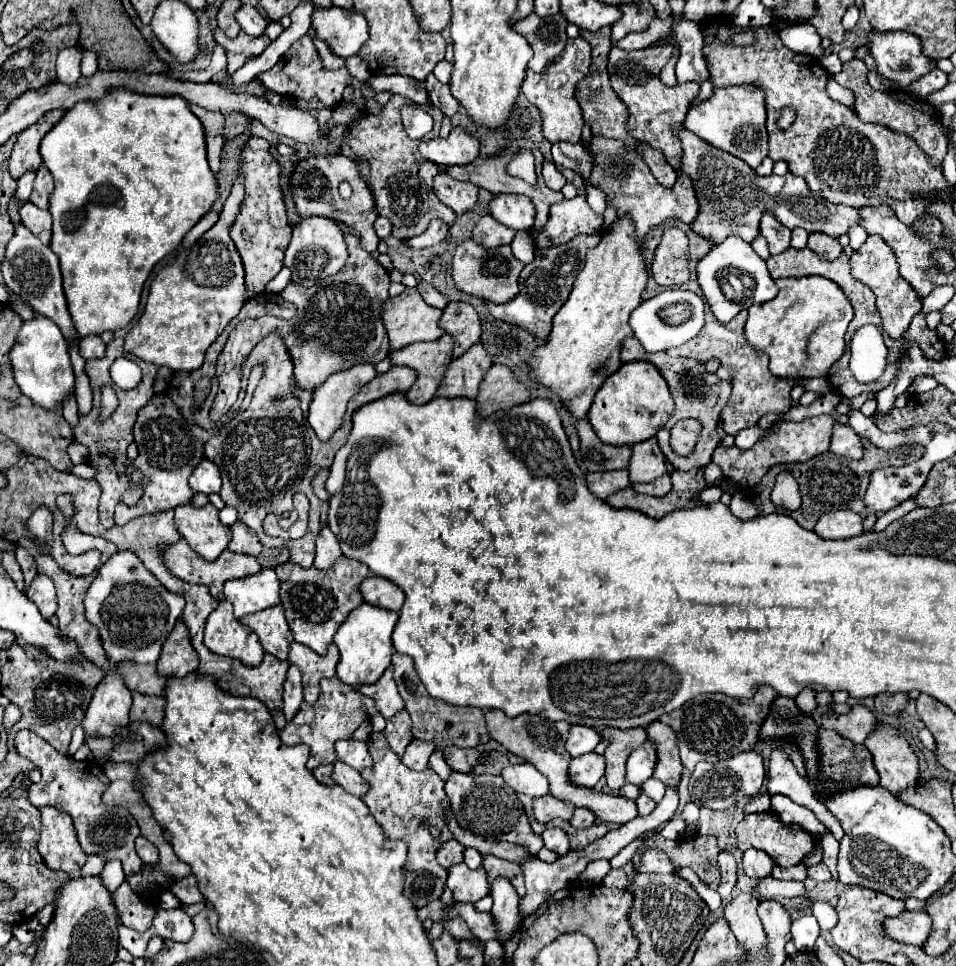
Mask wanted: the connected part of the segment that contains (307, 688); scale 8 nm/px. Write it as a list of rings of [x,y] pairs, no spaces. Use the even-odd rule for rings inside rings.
[[[292,643],[288,661],[296,665],[302,673],[302,685],[304,685],[304,701],[308,705],[314,705],[320,693],[320,679],[322,677],[334,677],[334,669],[338,663],[338,647],[332,643],[328,653],[322,657],[314,653],[310,647],[302,643]]]

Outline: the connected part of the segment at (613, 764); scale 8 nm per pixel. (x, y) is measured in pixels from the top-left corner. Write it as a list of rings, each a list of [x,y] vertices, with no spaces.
[[[642,727],[634,729],[604,729],[602,739],[608,741],[604,759],[606,759],[606,783],[610,789],[620,789],[624,785],[624,765],[628,755],[646,741],[646,731]]]

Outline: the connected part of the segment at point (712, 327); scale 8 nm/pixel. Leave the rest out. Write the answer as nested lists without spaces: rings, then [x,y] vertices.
[[[706,309],[706,325],[704,329],[688,343],[680,347],[672,347],[668,353],[674,357],[690,357],[696,361],[710,361],[718,359],[722,365],[728,365],[734,369],[732,377],[732,395],[726,403],[726,409],[722,409],[722,421],[724,431],[730,435],[736,435],[742,429],[754,427],[758,419],[766,413],[786,413],[792,407],[790,389],[794,387],[794,379],[778,379],[768,369],[768,357],[756,349],[752,349],[744,337],[744,323],[746,323],[746,309],[740,311],[732,321],[722,323],[714,317],[710,309]]]

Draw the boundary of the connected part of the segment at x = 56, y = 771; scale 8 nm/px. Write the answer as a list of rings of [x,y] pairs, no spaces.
[[[20,731],[16,735],[16,749],[22,757],[26,757],[28,761],[32,761],[40,771],[42,771],[42,781],[38,785],[18,785],[18,787],[10,787],[10,797],[18,799],[18,797],[28,797],[28,801],[34,807],[56,807],[64,813],[68,813],[74,819],[74,827],[78,833],[78,841],[82,845],[82,849],[88,855],[100,855],[106,861],[110,859],[118,859],[124,867],[124,873],[134,873],[136,869],[140,869],[142,859],[136,855],[134,849],[134,839],[140,835],[140,829],[134,821],[134,817],[120,807],[106,807],[102,803],[102,793],[108,787],[106,783],[106,775],[102,771],[102,767],[96,761],[76,761],[64,753],[56,753],[56,749],[52,749],[52,745],[48,745],[44,739],[36,737],[34,733],[28,731]]]

